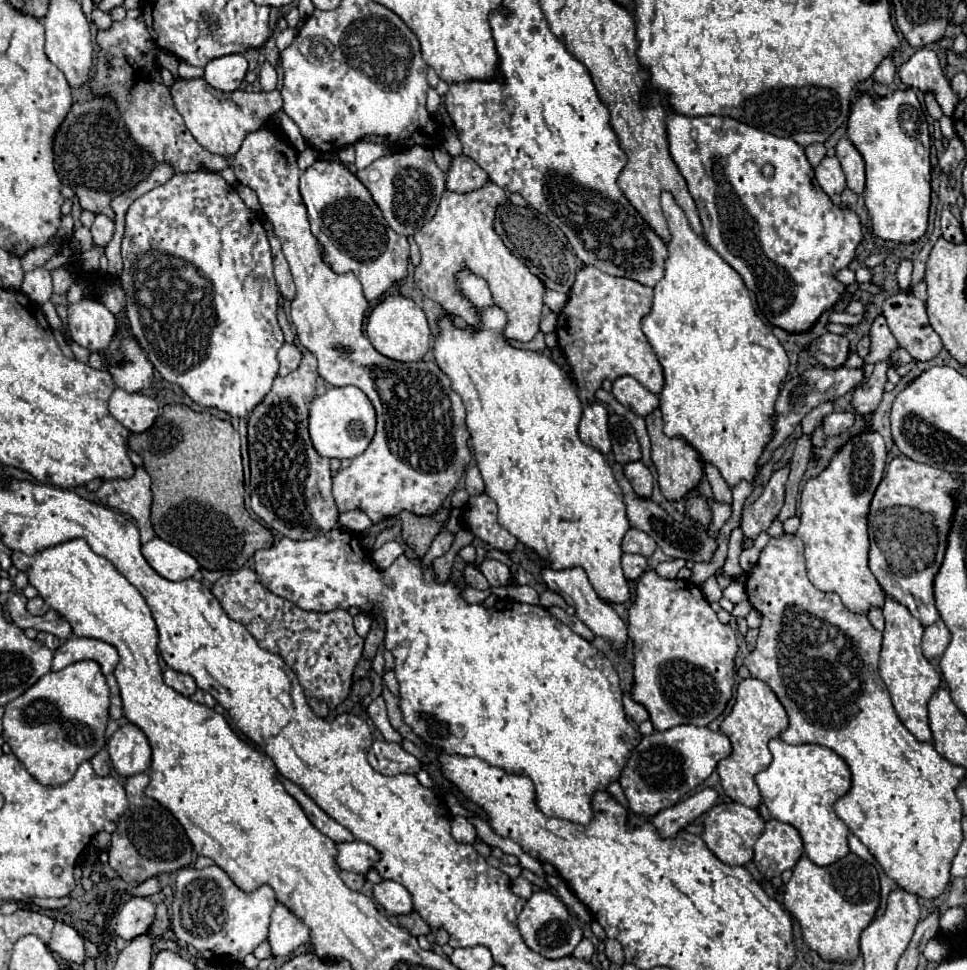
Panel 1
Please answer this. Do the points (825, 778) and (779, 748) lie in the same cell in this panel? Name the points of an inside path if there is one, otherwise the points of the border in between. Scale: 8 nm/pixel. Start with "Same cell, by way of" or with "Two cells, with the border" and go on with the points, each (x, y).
Same cell, by way of (811, 781), (806, 768), (782, 761)

